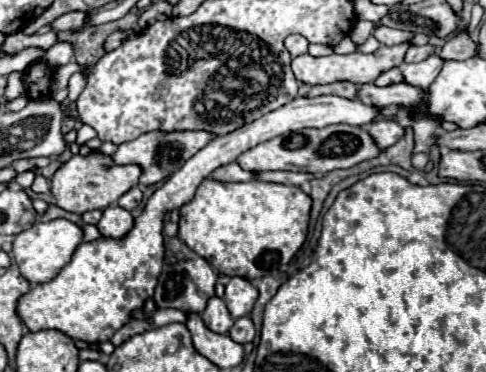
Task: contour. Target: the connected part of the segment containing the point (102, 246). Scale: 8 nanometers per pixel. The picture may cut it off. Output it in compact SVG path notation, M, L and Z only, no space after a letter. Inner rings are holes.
M339 96L295 98L287 106L281 106L279 110L273 110L271 114L265 114L263 118L259 118L259 120L247 124L247 126L241 126L239 130L235 130L235 134L227 134L223 138L211 140L203 150L199 150L193 158L189 158L161 188L157 188L153 192L153 196L147 200L147 204L141 210L141 214L135 218L133 228L125 236L121 236L121 238L97 238L93 242L81 242L79 248L75 250L71 262L67 266L63 266L59 270L59 274L51 282L37 284L27 294L23 294L19 298L19 302L17 302L17 316L27 326L29 332L51 330L53 328L53 330L59 330L59 332L67 334L73 340L83 340L83 342L89 342L89 344L111 340L111 336L123 324L127 324L131 320L129 318L131 310L141 308L143 302L153 294L157 276L161 274L161 268L163 268L163 234L161 232L163 232L165 214L171 212L171 210L177 210L177 208L185 206L187 202L191 202L191 198L195 196L197 186L205 178L209 178L209 174L215 168L225 166L229 162L235 162L237 156L243 154L245 150L249 150L249 148L253 148L253 146L257 146L257 144L261 144L265 140L271 140L275 136L281 136L285 132L297 132L301 128L323 128L323 126L339 124L339 122L353 124L353 126L365 126L365 124L371 124L375 120L375 116L377 116L377 110L371 108L371 106L365 106L359 100L347 100L347 98L339 98Z

